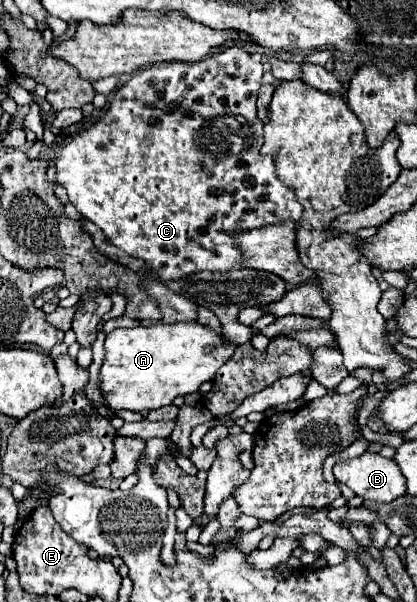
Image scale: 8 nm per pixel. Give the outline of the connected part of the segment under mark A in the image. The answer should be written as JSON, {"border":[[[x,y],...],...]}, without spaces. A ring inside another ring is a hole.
{"border":[[[157,322],[153,326],[117,328],[111,334],[107,334],[105,340],[105,360],[99,374],[103,398],[111,408],[131,412],[149,412],[161,406],[169,406],[177,396],[197,392],[201,384],[211,382],[217,370],[231,358],[233,348],[235,344],[223,340],[221,334],[213,332],[209,326],[203,326],[199,322],[177,322],[177,324]]]}

